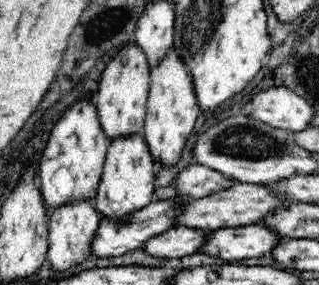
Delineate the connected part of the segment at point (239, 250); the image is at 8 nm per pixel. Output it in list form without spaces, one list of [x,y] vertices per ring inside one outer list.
[[[256,224],[246,227],[230,227],[210,231],[203,247],[208,257],[221,259],[250,259],[264,257],[266,253],[286,241],[279,232],[266,225]]]

